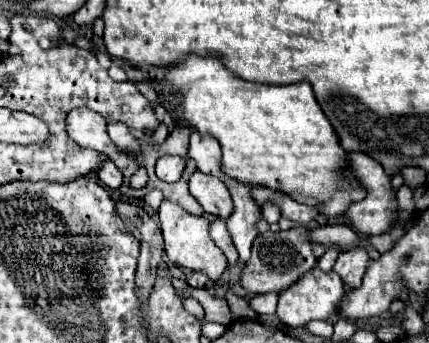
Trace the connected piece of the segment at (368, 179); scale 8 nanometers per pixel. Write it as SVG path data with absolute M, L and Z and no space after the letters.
M350 152L348 154L348 160L350 160L350 168L354 172L354 176L366 186L368 190L368 196L356 204L350 206L348 210L348 220L352 222L352 226L368 236L374 236L374 234L384 234L390 230L390 226L396 222L398 218L398 202L396 202L396 194L392 190L392 178L390 174L386 174L386 170L376 162L376 160L370 160L370 156L366 156L364 152Z

